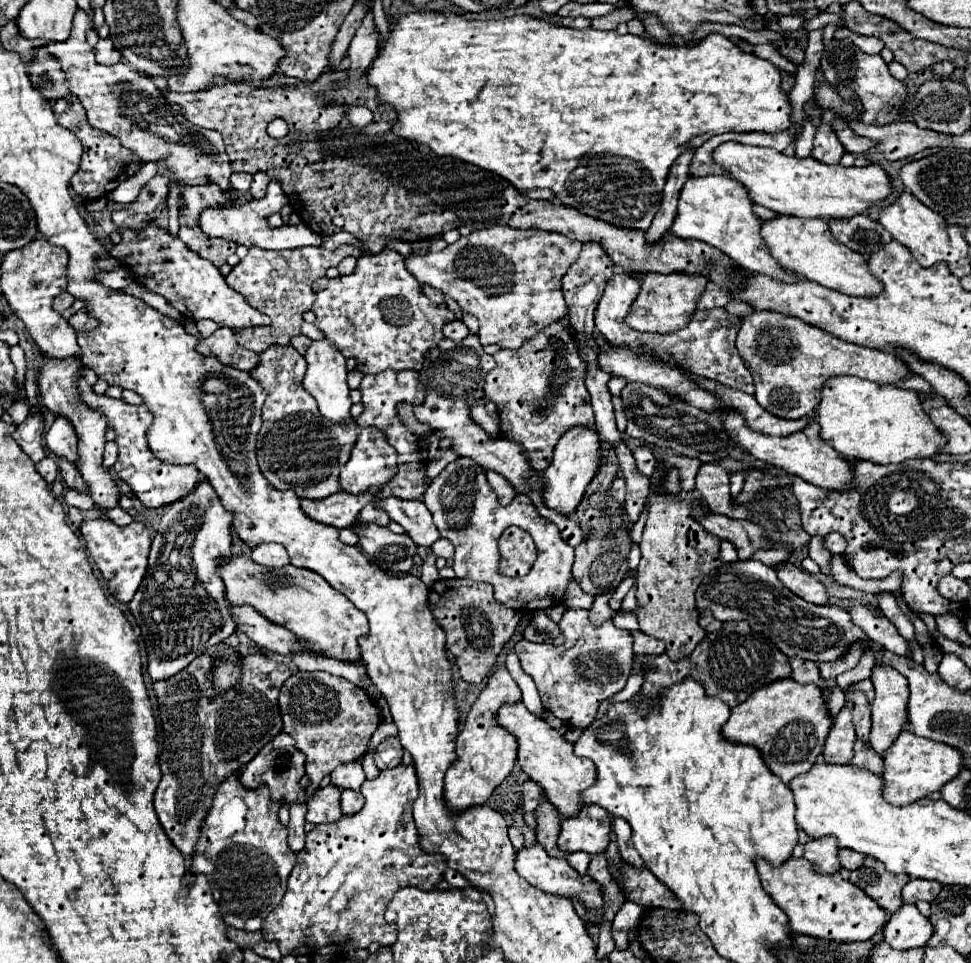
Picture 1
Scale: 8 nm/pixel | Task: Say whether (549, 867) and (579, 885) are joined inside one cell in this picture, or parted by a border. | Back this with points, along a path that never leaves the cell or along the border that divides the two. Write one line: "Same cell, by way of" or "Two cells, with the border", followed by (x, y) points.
Same cell, by way of (552, 884)

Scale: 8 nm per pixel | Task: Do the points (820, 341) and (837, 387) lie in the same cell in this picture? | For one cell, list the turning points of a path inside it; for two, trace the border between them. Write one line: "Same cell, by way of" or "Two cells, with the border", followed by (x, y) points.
Two cells, with the border (814, 414), (821, 402), (822, 388), (824, 388), (829, 379), (836, 376), (863, 378), (882, 386), (896, 385)

